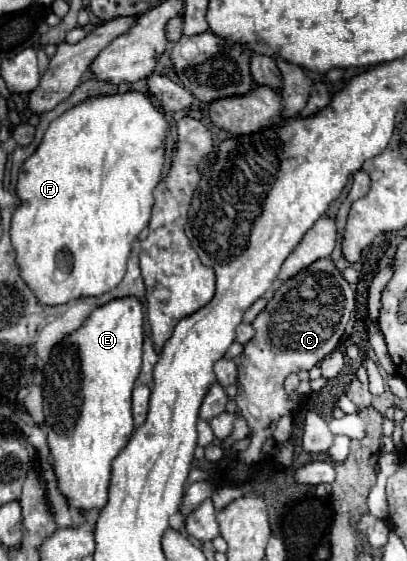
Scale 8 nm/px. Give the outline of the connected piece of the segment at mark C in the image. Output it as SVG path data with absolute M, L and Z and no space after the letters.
M322 258L296 276L284 280L268 300L266 308L254 318L252 326L256 334L248 346L244 346L242 372L238 372L236 394L236 404L252 428L250 446L244 452L238 452L242 462L256 464L262 458L262 444L272 436L280 416L296 412L298 404L292 402L284 392L284 378L290 372L312 368L322 358L332 354L344 334L352 310L352 288L346 280L342 280L332 260Z

